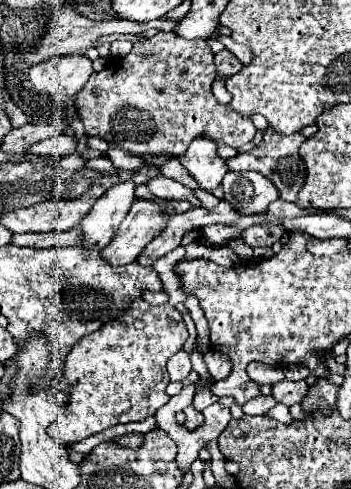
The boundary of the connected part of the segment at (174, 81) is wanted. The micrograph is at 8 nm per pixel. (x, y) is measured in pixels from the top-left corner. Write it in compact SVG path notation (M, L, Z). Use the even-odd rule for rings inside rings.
M157 33L145 43L135 43L129 55L109 59L101 73L93 73L77 93L75 105L89 137L101 137L137 157L157 153L177 157L201 135L239 149L255 137L257 127L213 97L213 81L215 63L207 41L193 43L173 33Z

